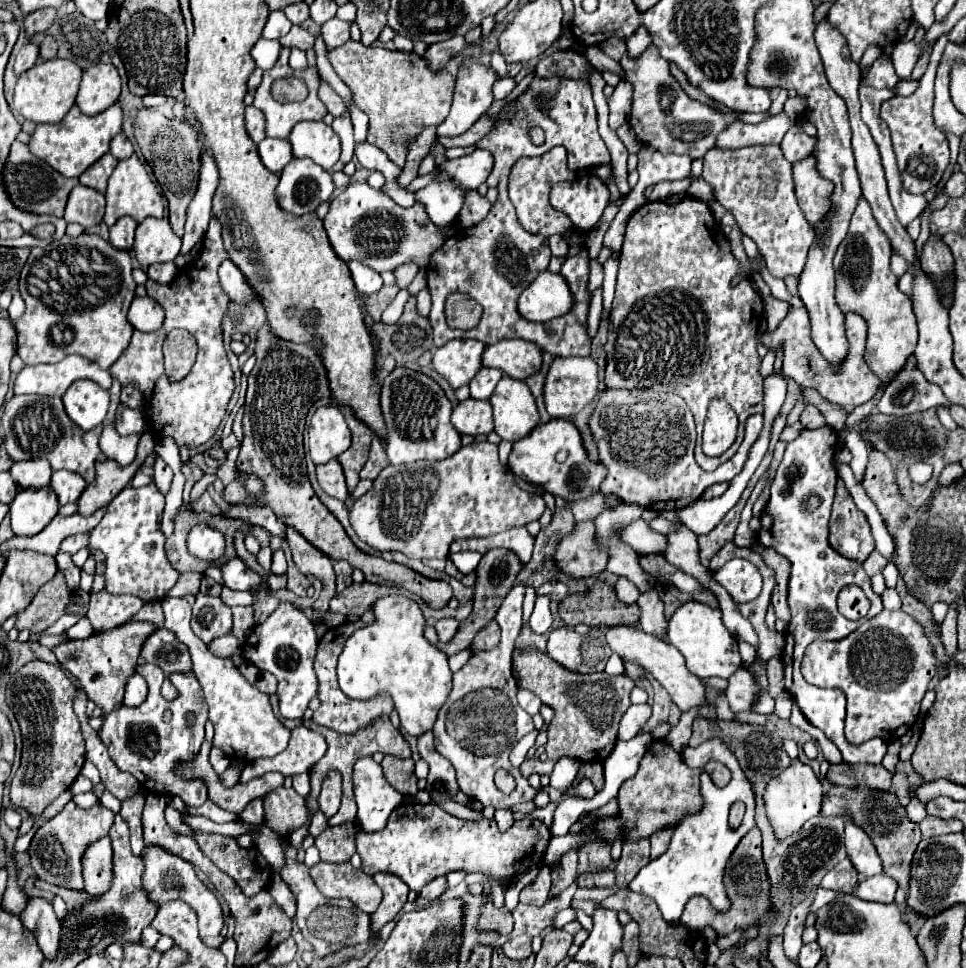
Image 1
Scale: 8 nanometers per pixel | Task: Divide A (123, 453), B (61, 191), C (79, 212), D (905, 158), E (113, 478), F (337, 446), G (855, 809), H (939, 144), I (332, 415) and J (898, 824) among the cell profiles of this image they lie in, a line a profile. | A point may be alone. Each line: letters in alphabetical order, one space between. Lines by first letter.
A
B
C
D H
E
F I
G J

